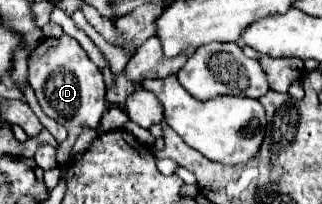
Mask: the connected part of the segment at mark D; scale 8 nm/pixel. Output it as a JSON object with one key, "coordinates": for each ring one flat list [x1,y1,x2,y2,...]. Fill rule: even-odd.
{"coordinates":[[71,36,61,38,45,38,29,56,29,84,35,90,41,110,57,120,59,124,67,126,69,138,77,138,79,126,97,128,101,114,107,108,105,100,105,82,101,70,89,60,87,52,79,46,79,42]]}

